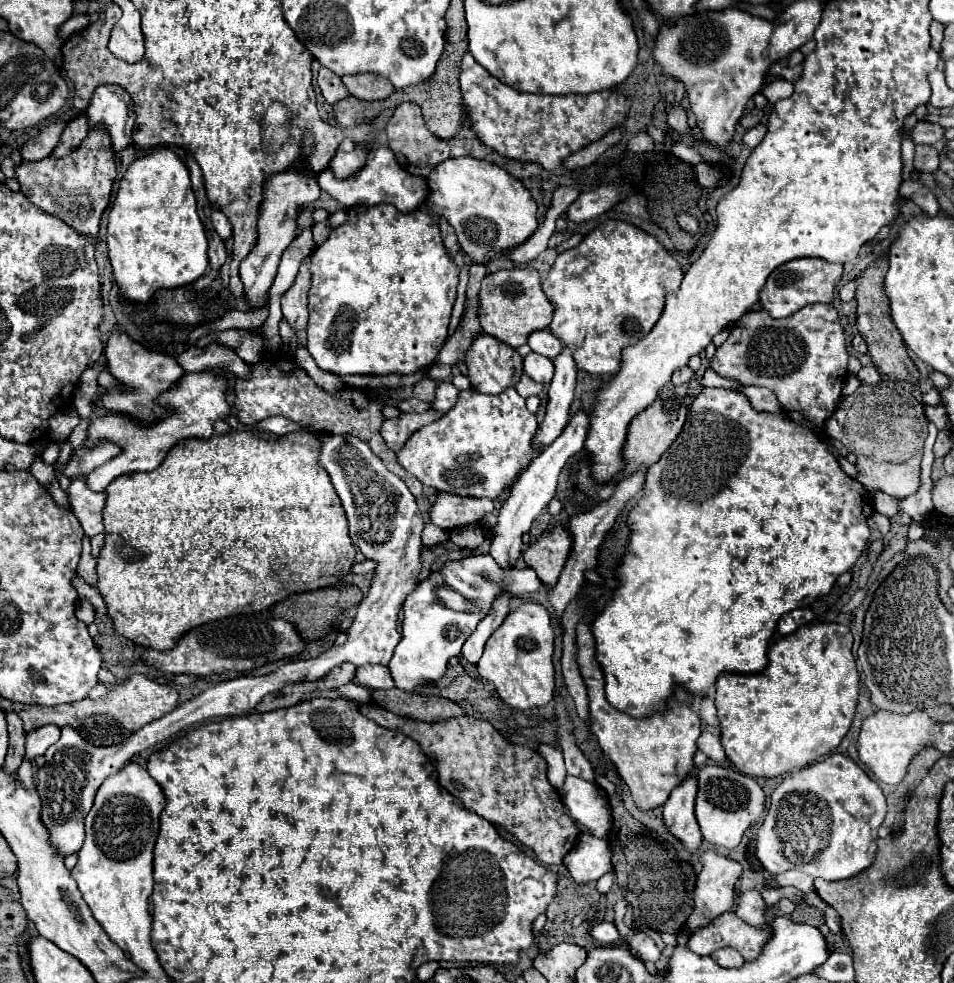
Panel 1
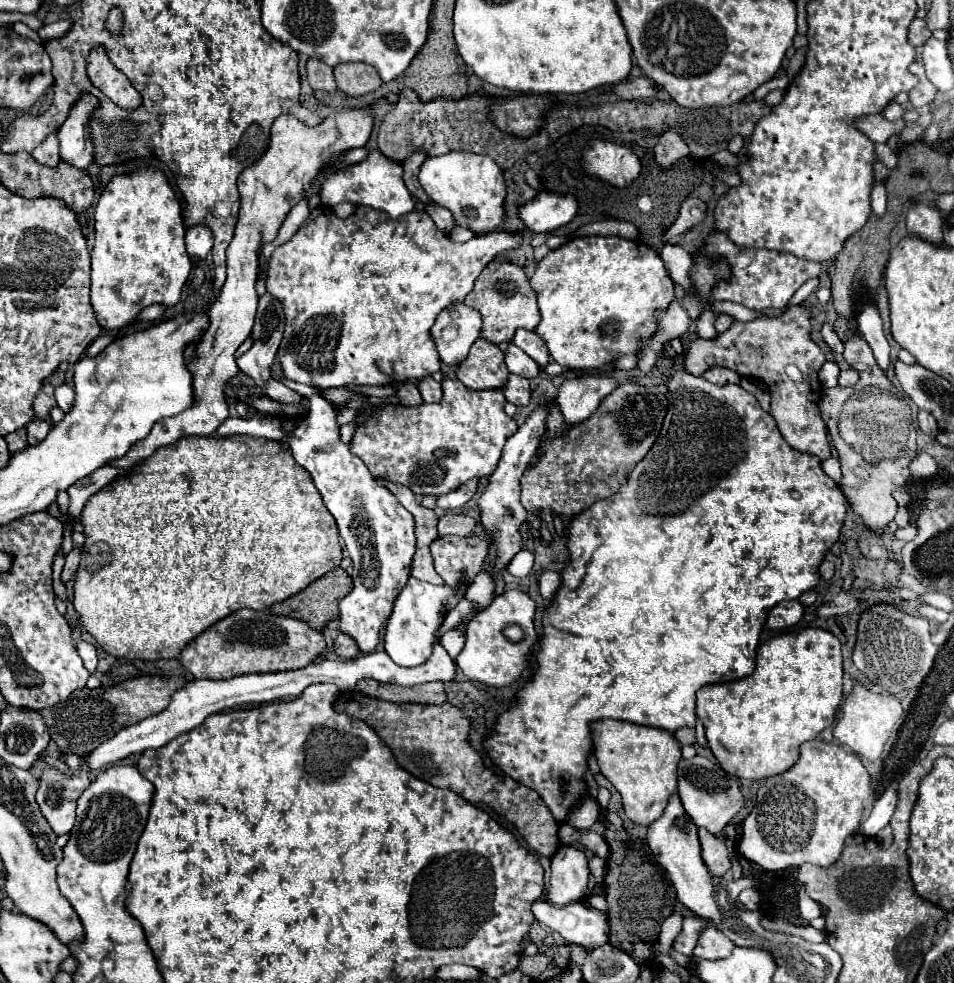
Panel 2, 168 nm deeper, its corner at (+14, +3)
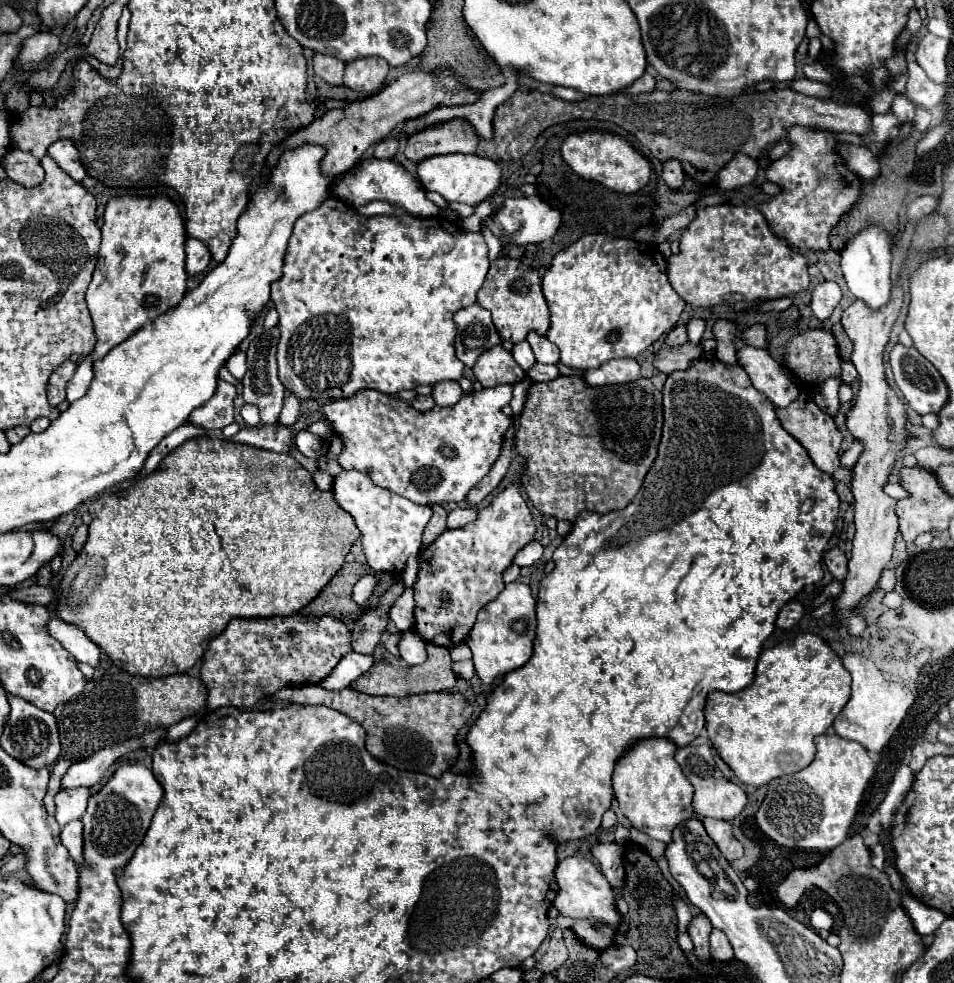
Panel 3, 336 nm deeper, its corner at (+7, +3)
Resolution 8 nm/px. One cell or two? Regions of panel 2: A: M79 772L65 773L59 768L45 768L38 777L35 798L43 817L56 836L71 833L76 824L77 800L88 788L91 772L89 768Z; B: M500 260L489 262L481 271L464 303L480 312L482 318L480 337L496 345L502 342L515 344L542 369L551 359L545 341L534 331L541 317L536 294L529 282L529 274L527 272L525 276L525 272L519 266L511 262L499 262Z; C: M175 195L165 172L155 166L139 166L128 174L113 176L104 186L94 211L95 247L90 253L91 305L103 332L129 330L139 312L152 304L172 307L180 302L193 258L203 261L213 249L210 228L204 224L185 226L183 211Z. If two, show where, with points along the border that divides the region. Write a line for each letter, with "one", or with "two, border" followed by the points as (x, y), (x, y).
A: one
B: two, border (533, 331), (531, 329), (519, 328), (513, 334), (512, 342)
C: two, border (186, 227), (184, 236), (185, 252), (192, 258)

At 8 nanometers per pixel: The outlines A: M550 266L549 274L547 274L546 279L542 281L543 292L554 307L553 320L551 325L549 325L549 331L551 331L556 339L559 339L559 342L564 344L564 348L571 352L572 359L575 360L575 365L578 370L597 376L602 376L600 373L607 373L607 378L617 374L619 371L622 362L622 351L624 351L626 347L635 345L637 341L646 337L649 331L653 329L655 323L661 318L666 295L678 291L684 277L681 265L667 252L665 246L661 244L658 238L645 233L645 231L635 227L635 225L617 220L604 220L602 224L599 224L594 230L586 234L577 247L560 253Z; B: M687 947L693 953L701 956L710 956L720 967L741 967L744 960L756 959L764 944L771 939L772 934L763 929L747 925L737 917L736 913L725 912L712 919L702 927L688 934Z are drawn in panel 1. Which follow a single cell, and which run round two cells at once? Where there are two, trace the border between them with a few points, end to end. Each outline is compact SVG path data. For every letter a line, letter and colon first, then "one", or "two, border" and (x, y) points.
A: one
B: two, border (710, 956), (717, 948), (732, 946), (744, 959)

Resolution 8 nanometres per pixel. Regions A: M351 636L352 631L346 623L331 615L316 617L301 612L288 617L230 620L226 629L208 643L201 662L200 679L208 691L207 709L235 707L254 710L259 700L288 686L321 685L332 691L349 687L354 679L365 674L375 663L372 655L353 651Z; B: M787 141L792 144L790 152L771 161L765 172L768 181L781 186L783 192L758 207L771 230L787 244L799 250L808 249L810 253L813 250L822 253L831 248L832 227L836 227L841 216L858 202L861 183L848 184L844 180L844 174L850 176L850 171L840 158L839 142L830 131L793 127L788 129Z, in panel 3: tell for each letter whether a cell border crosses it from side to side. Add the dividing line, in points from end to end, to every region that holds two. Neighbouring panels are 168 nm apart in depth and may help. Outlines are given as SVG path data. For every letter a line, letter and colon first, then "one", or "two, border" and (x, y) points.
A: two, border (353, 651), (350, 651), (335, 666), (320, 682), (321, 684)
B: one

